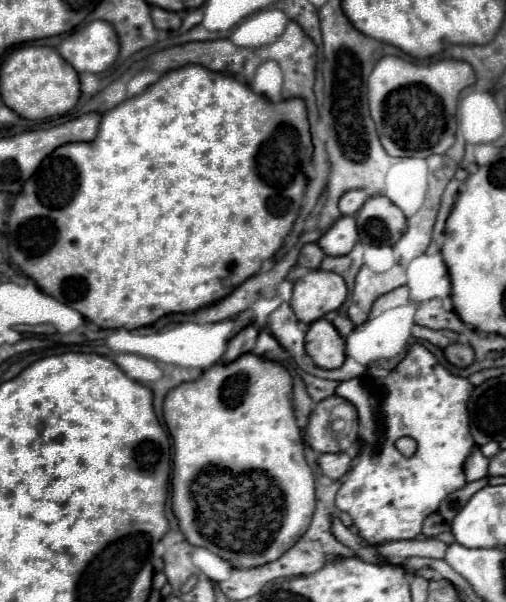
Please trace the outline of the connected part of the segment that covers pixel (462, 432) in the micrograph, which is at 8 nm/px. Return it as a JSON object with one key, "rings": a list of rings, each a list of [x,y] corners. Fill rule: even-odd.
{"rings":[[[411,344],[405,358],[385,376],[381,372],[367,370],[365,374],[343,380],[335,388],[335,394],[349,400],[359,414],[359,440],[363,442],[359,458],[351,468],[347,480],[341,484],[335,506],[347,512],[353,518],[353,524],[359,528],[359,536],[375,546],[387,540],[409,540],[421,534],[423,520],[433,514],[439,504],[455,490],[465,486],[463,464],[465,458],[475,448],[475,442],[469,434],[469,414],[467,400],[473,392],[473,384],[467,378],[451,374],[439,360],[423,346]],[[401,436],[411,436],[417,440],[417,452],[411,458],[405,458],[397,448],[395,440]]]}

